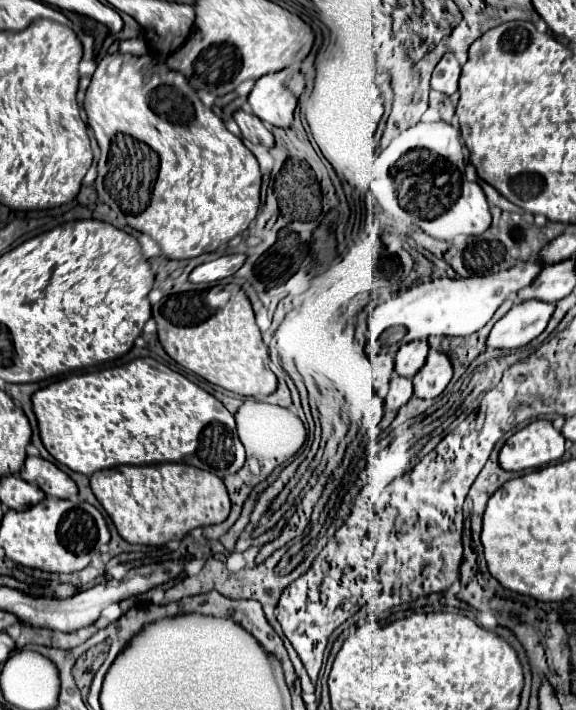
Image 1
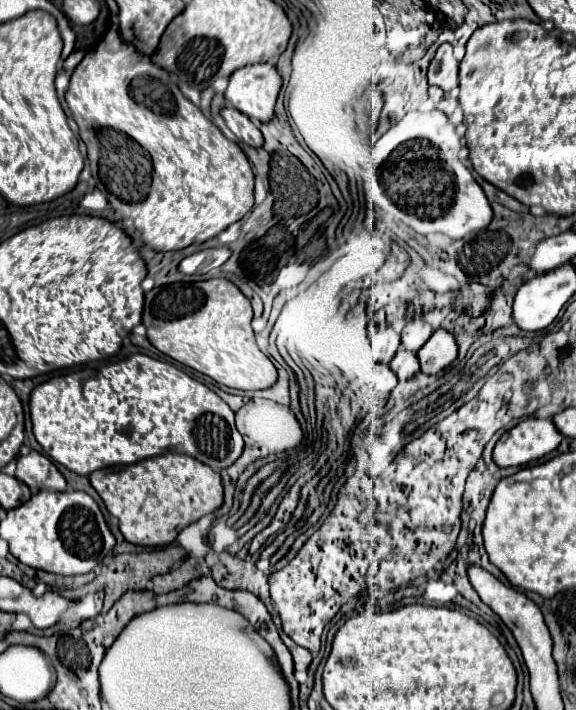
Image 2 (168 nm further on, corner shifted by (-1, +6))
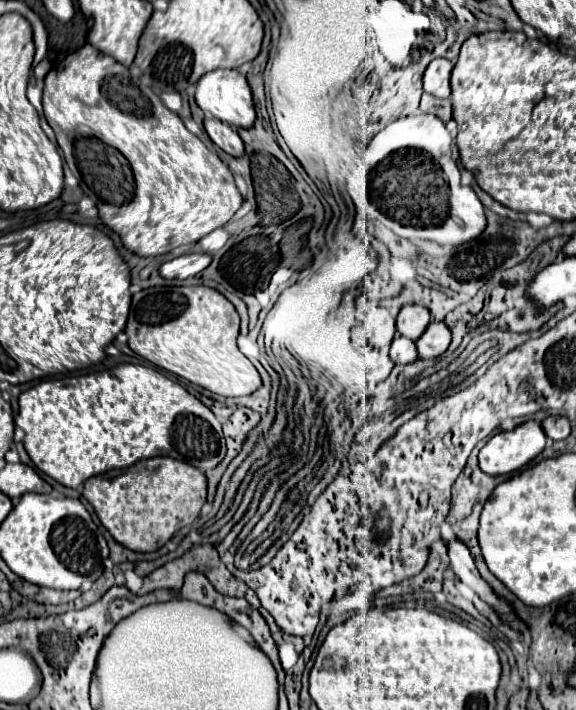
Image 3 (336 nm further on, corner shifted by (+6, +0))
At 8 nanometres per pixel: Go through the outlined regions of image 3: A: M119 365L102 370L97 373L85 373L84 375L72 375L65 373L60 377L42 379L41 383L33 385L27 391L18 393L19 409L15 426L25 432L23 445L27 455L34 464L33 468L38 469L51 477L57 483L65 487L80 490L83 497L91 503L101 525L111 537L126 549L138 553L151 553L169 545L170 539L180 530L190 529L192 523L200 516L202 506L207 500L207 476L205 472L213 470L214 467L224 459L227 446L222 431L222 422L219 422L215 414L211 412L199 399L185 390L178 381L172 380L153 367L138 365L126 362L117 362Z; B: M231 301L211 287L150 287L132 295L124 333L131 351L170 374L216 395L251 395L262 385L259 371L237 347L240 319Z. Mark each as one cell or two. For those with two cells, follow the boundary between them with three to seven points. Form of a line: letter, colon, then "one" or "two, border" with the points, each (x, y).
A: two, border (203, 473), (178, 458), (150, 456), (130, 466), (94, 474), (81, 486), (81, 490)
B: one

